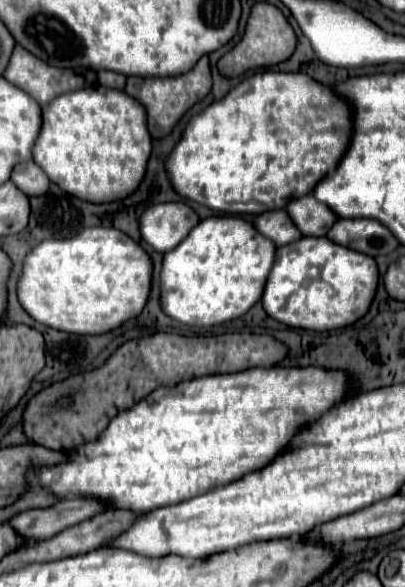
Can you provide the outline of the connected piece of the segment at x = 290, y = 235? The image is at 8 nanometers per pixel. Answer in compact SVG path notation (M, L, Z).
M269 210L265 214L259 214L253 220L253 226L257 232L261 232L265 238L269 238L275 246L285 246L297 238L301 238L301 232L291 222L285 210Z

